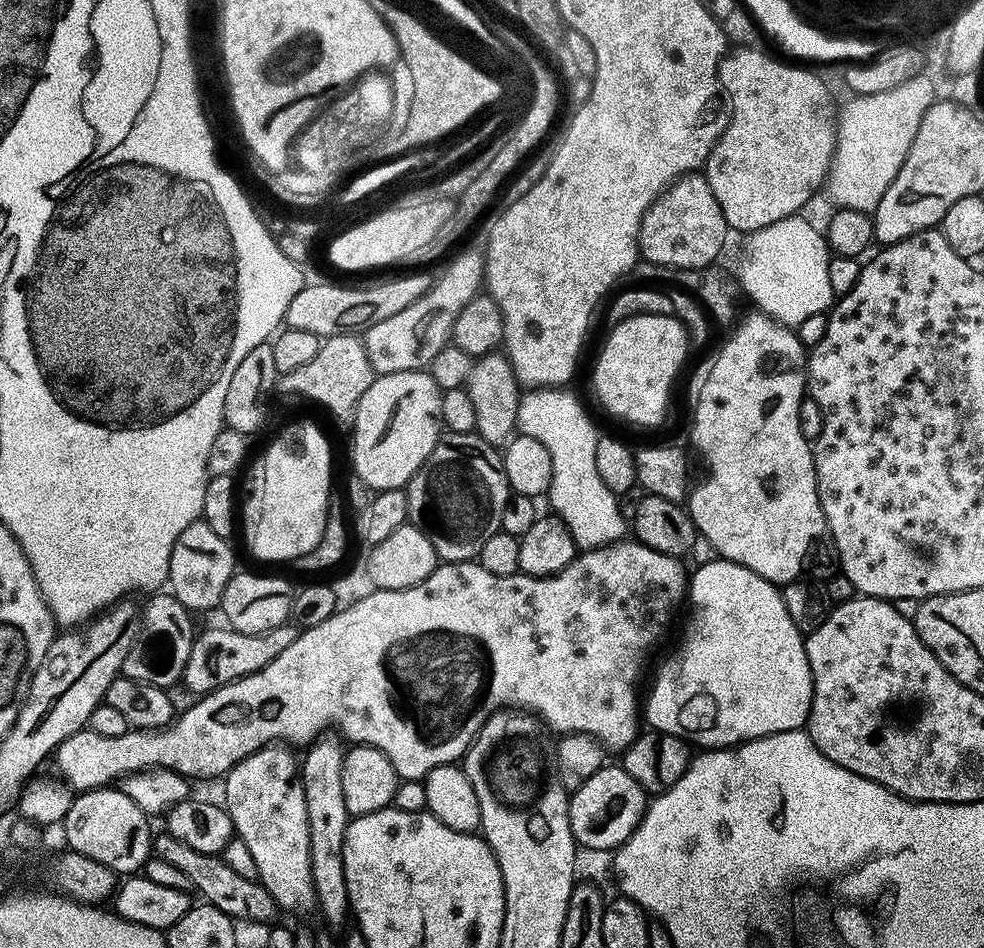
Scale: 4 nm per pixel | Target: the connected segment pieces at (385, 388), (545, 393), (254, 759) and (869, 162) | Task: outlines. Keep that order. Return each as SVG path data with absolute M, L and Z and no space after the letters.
M424 370L377 375L370 390L362 394L356 419L350 425L354 476L372 490L404 488L440 441L441 395L439 385Z
M541 388L539 390L528 390L521 395L518 406L518 418L516 426L519 435L538 438L542 446L550 454L552 463L552 484L546 493L546 500L552 503L551 511L559 516L560 521L567 526L577 549L587 550L589 548L602 548L605 544L619 542L626 536L626 516L620 513L620 504L617 493L611 492L602 482L598 474L598 466L594 466L594 446L598 439L598 431L592 425L586 409L580 405L576 396L571 396L568 390L560 388Z
M288 746L260 748L240 760L223 777L222 803L228 809L235 835L246 842L254 858L256 874L274 898L277 909L308 916L317 911L310 862L310 826L306 822L306 798L302 768Z
M921 74L884 93L853 95L839 109L836 149L826 181L826 192L828 188L833 205L875 213L882 194L886 194L890 182L894 182L914 142L914 134L918 134L926 110L936 99L931 78Z

